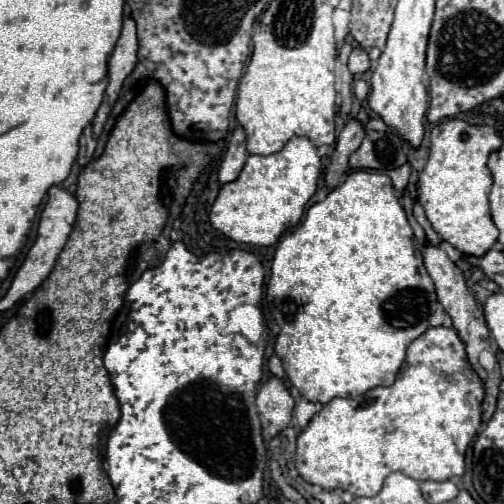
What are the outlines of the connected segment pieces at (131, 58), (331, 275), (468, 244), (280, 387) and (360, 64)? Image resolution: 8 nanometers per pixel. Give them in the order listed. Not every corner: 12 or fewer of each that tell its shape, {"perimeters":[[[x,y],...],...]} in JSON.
{"perimeters":[[[126,16],[108,62],[108,88],[92,124],[92,140],[104,128],[138,52],[136,22]],[[386,174],[276,246],[274,350],[310,402],[390,386],[434,282]],[[490,126],[432,128],[418,188],[436,234],[464,256],[498,240]],[[272,376],[256,394],[264,434],[272,438],[288,426],[294,398]],[[364,48],[352,50],[348,68],[362,74],[370,68],[370,58]]]}

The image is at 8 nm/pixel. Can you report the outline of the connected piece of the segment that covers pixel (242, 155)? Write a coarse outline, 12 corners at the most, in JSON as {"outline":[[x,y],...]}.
{"outline":[[240,124],[232,132],[222,160],[220,184],[238,178],[246,152],[246,132]]}

